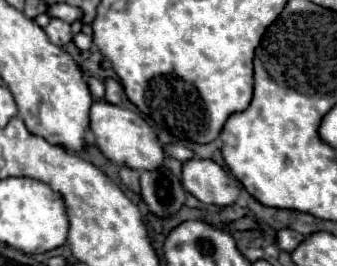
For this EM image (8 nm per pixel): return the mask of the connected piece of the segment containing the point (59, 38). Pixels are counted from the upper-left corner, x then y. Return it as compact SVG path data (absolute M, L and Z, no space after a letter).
M53 18L53 20L49 22L49 26L45 28L45 32L47 32L49 40L51 40L53 44L57 44L57 46L65 46L65 44L69 44L71 38L73 38L71 26L69 26L67 22L59 20L59 18Z

